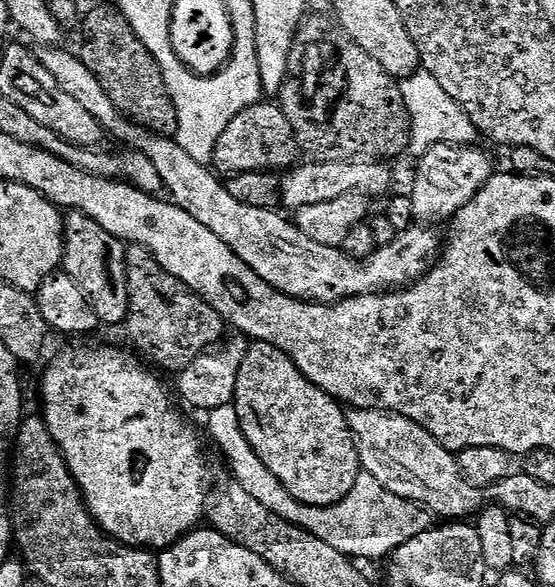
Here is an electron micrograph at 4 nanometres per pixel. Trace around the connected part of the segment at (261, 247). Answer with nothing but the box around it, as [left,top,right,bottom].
[39,46,442,304]

